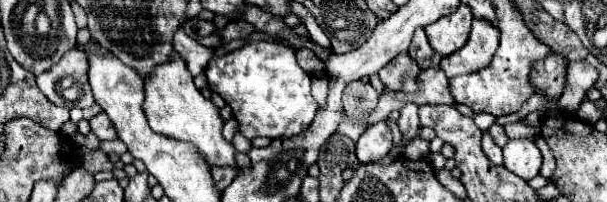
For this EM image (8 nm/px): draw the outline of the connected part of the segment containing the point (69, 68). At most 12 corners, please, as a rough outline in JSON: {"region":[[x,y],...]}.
{"region":[[74,47],[36,77],[62,107],[90,107],[88,59]]}

